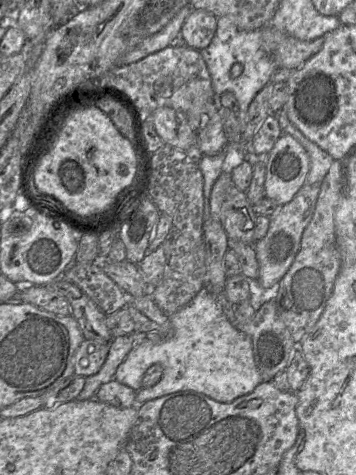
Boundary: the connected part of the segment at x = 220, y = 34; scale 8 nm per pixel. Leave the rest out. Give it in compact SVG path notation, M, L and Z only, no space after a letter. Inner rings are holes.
M229 17L217 18L217 29L210 44L199 51L207 65L211 83L216 95L231 92L239 105L238 119L243 124L248 107L255 96L271 81L277 65L262 46L262 29L245 31L240 29ZM234 64L242 65L239 77L231 76Z

